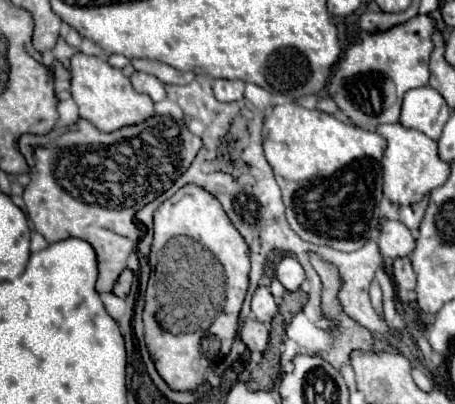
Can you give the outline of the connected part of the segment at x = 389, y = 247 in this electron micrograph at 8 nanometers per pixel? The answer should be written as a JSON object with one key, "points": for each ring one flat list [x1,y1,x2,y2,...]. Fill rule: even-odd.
{"points":[[387,220,381,228,379,250,385,260,395,260,401,256,409,256,415,248,415,238,405,224,399,220]]}

